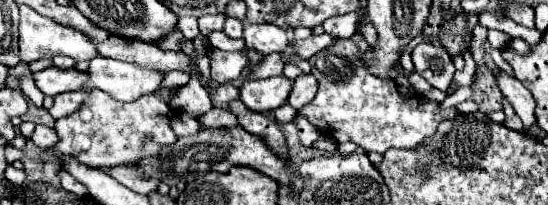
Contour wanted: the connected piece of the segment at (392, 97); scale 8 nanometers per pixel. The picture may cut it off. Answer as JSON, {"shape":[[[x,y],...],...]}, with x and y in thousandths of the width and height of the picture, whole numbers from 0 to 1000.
{"shape":[[[648,166],[637,195],[615,205],[615,273],[597,234],[564,283],[568,361],[578,380],[582,439],[578,468],[546,537],[546,566],[557,566],[611,693],[648,693],[666,741],[688,751],[703,751],[710,722],[754,732],[772,702],[776,673],[786,673],[805,595],[838,566],[830,527],[808,527],[805,498],[768,478],[765,459],[735,468],[721,390],[681,371],[662,302],[670,254],[673,215],[659,166]]]}

